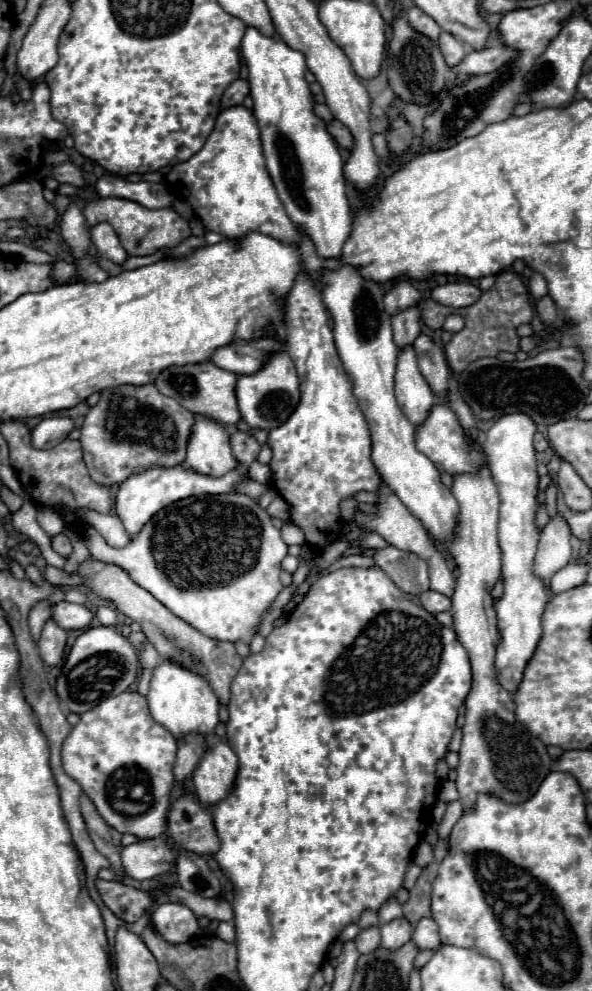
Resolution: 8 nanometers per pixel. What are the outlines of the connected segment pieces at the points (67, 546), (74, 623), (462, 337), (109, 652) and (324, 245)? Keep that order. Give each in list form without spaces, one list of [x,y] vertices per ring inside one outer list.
[[[55,535],[53,539],[51,539],[51,545],[53,545],[53,551],[57,551],[59,555],[63,555],[63,557],[69,557],[71,555],[71,541],[67,539],[67,535]]]
[[[61,601],[53,607],[51,619],[57,621],[57,625],[61,625],[63,629],[85,629],[93,619],[93,611],[85,605]]]
[[[501,271],[497,275],[497,283],[489,291],[485,291],[477,303],[473,303],[469,307],[453,309],[453,307],[445,307],[433,299],[425,299],[421,311],[423,311],[425,325],[431,329],[441,329],[445,317],[451,313],[457,313],[465,319],[465,327],[459,333],[455,333],[453,339],[445,345],[445,355],[447,355],[449,367],[455,373],[461,373],[469,363],[473,363],[479,357],[495,357],[499,351],[517,353],[519,337],[515,333],[515,327],[521,323],[529,323],[533,317],[529,291],[513,271]]]
[[[91,627],[77,637],[73,643],[61,675],[57,677],[55,693],[63,707],[71,713],[85,713],[105,697],[113,697],[117,693],[127,691],[131,683],[137,681],[139,675],[139,655],[135,647],[127,641],[127,637],[119,635],[113,627]]]
[[[247,27],[245,31],[241,39],[241,55],[249,69],[253,115],[261,131],[267,171],[273,179],[279,199],[285,205],[289,219],[311,239],[315,253],[321,259],[339,259],[343,255],[343,245],[351,235],[353,217],[351,217],[351,207],[349,207],[349,199],[345,193],[341,153],[337,149],[337,143],[329,135],[325,123],[313,113],[313,97],[309,91],[309,83],[305,81],[305,71],[307,71],[305,55],[285,45],[281,39],[277,39],[277,35],[273,37],[263,35],[255,27]]]

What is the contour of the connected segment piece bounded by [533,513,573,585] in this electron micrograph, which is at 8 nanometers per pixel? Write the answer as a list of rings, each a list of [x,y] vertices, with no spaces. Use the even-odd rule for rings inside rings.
[[[557,513],[545,529],[541,531],[541,541],[537,547],[537,557],[535,557],[535,575],[543,579],[545,585],[549,585],[549,573],[555,573],[573,557],[571,553],[571,529],[561,513]]]

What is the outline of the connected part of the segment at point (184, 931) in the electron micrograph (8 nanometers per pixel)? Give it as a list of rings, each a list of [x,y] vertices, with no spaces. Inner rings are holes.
[[[181,903],[159,905],[153,913],[153,925],[169,943],[185,943],[201,929],[193,911]]]

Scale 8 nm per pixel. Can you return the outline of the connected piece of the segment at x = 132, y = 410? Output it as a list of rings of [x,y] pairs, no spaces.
[[[153,383],[105,389],[81,427],[79,441],[89,475],[97,483],[119,485],[137,469],[147,469],[149,465],[179,465],[185,461],[189,425],[193,425],[193,415],[171,397],[161,395]]]

